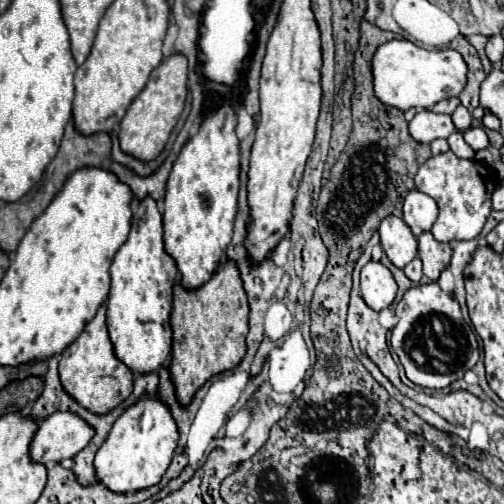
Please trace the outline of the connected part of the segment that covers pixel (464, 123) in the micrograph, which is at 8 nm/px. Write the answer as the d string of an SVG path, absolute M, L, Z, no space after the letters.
M458 106L458 108L454 110L454 114L452 114L452 120L454 120L456 130L464 132L464 130L470 128L470 124L472 124L472 114L470 114L464 106Z

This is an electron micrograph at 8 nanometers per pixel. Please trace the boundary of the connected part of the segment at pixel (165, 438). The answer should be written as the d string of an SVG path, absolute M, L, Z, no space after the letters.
M140 398L112 426L108 438L94 458L94 472L100 484L116 494L138 492L160 482L178 446L178 428L172 414L158 398Z

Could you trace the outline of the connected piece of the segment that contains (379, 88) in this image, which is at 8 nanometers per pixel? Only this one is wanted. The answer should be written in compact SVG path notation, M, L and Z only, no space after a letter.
M390 40L384 42L372 58L372 76L374 76L374 94L384 106L394 106L402 112L410 108L430 110L436 102L444 98L458 96L466 86L466 62L462 56L452 50L426 50L416 46L410 40Z

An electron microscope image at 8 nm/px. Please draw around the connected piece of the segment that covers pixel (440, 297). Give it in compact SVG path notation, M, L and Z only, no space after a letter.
M436 282L410 288L396 304L398 324L392 328L392 348L398 354L410 382L440 390L464 376L478 362L478 342L474 330L464 322L460 304L452 294L440 290Z

